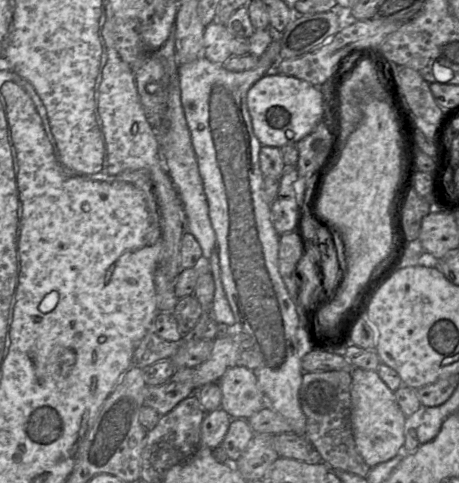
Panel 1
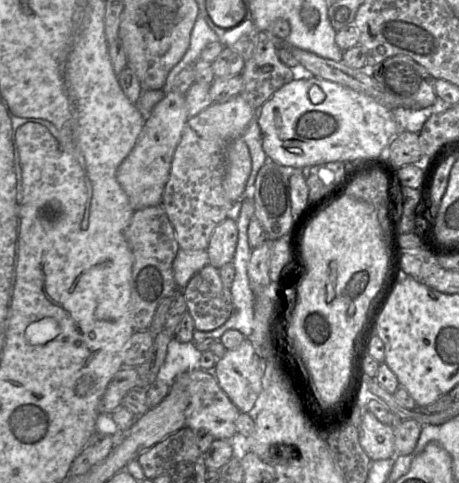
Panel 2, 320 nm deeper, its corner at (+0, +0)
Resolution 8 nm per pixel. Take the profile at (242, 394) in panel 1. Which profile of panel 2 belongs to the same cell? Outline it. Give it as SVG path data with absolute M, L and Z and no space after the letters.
M249 339L217 359L213 373L221 389L240 412L248 413L261 393L264 363Z

